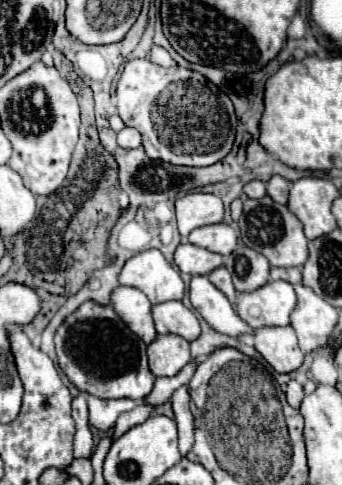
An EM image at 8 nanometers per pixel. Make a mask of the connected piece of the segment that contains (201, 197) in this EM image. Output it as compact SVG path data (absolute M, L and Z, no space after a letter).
M192 192L176 200L178 230L186 238L192 230L208 224L218 224L224 218L224 204L214 194Z

